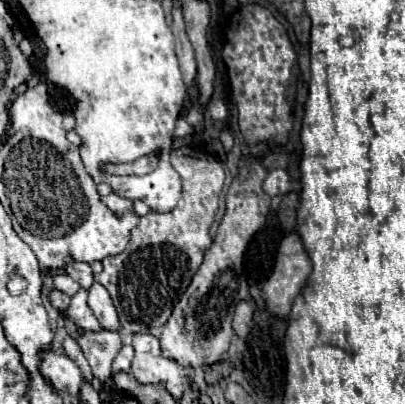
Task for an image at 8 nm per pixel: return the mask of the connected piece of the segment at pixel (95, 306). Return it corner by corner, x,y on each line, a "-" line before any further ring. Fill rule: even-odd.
93,282
93,286
87,290
89,292
89,306
93,310
93,314
99,318
101,326
107,330
119,330
119,318
113,306
113,300
109,296
109,292
105,290
105,286
101,286
99,282

